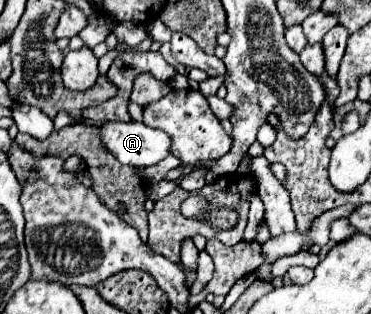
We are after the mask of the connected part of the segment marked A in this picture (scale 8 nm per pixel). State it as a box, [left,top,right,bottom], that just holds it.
[98,121,170,167]

